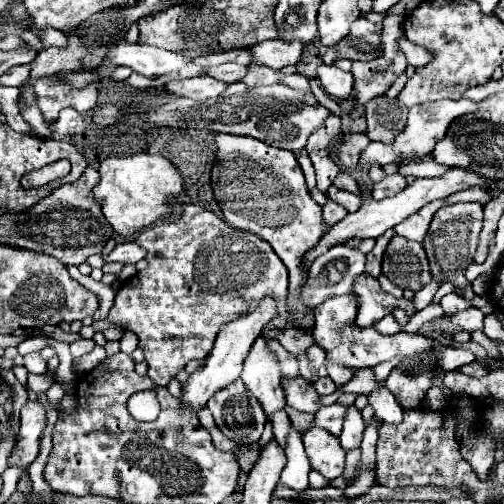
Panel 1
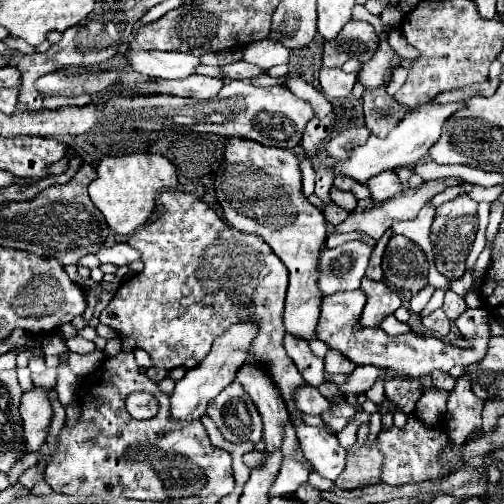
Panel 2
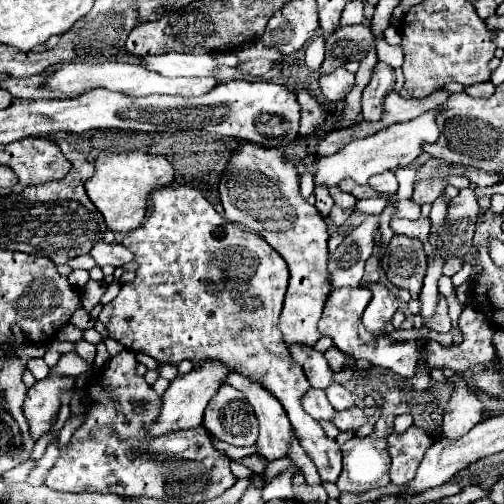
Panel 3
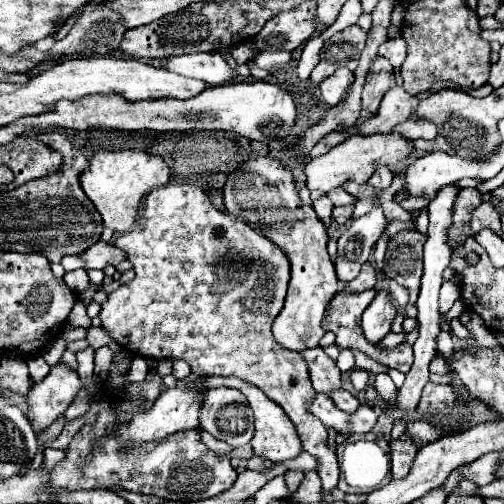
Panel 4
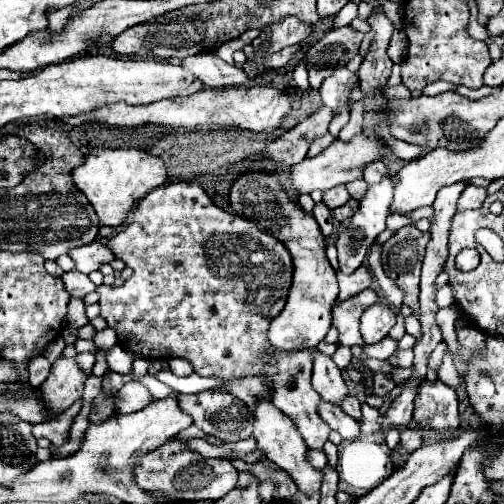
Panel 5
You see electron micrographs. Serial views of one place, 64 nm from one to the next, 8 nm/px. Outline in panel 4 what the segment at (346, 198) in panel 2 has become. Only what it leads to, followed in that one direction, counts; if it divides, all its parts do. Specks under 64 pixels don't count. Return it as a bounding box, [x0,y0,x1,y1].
[328,188,356,206]

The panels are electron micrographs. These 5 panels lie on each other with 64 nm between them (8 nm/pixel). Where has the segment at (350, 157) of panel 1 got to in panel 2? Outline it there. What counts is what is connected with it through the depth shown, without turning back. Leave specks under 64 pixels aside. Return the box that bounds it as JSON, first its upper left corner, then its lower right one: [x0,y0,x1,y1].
[326,126,370,160]

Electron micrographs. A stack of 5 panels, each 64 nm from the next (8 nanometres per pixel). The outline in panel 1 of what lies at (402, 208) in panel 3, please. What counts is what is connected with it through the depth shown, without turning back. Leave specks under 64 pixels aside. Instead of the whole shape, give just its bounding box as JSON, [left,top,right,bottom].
[302,168,490,268]

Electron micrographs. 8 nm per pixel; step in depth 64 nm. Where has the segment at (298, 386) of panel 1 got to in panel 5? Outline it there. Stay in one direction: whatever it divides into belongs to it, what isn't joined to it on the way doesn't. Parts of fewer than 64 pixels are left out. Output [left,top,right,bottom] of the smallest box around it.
[318,402,360,440]

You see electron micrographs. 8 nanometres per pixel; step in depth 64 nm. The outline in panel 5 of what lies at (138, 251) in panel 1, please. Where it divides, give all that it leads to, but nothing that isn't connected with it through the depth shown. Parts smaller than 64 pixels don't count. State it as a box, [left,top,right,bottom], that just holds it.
[70,242,116,274]

